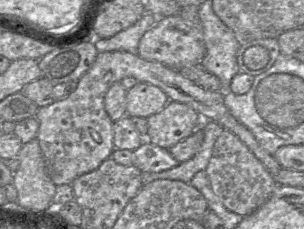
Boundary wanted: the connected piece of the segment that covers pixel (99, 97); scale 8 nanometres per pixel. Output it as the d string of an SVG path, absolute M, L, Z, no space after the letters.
M127 51L98 52L92 67L78 80L78 86L68 97L40 107L36 113L39 123L37 140L42 150L49 177L56 186L72 184L85 173L97 169L113 152L113 125L105 109L105 95L109 88L126 77L150 83L162 89L170 101L192 107L204 121L215 121L234 133L275 177L281 170L276 159L265 151L253 133L239 122L224 103L221 92L208 91L183 76L178 70L157 61L150 61Z

